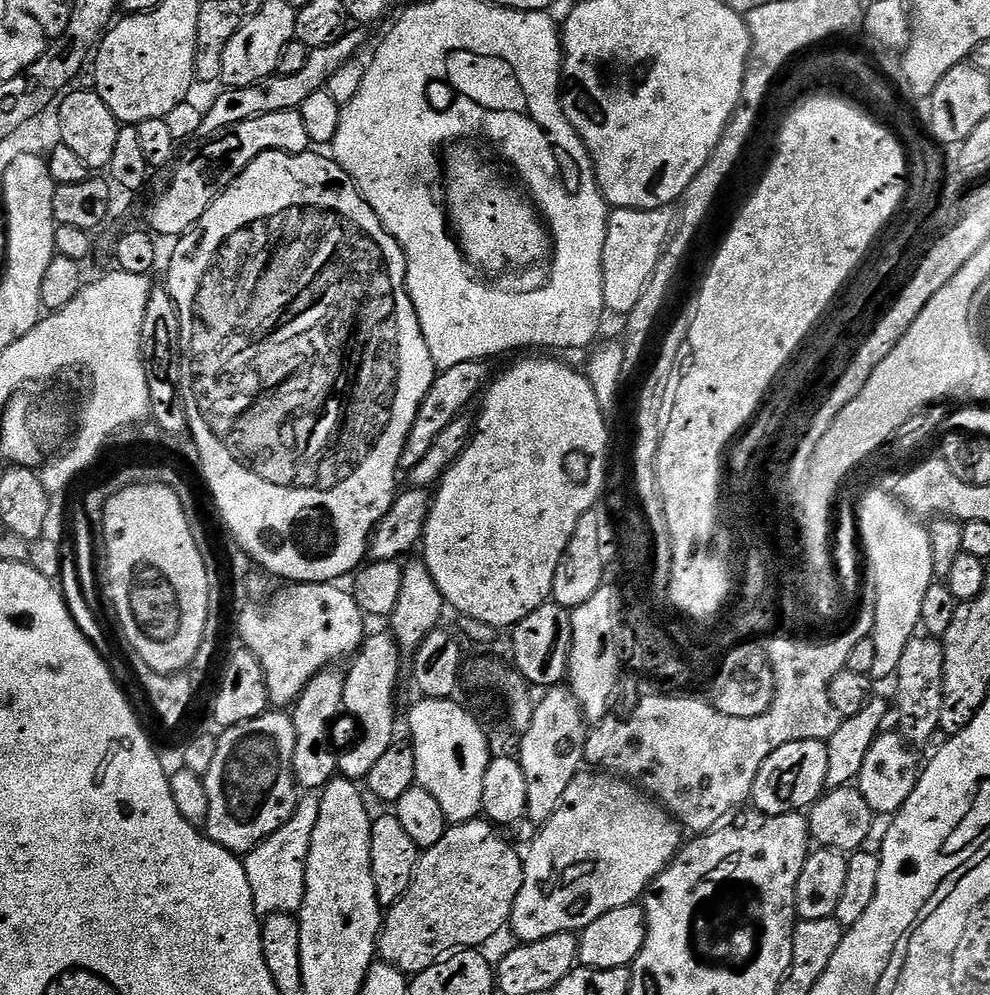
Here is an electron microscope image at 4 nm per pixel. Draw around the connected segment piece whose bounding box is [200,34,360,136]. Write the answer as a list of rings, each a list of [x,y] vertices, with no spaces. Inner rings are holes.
[[[346,34],[338,42],[334,42],[325,48],[313,48],[306,58],[306,66],[298,70],[298,74],[286,74],[285,76],[273,74],[267,76],[260,84],[251,84],[245,88],[224,88],[218,94],[218,102],[209,112],[204,113],[204,121],[200,132],[204,136],[214,134],[226,126],[234,126],[238,122],[246,122],[250,118],[258,118],[262,114],[274,114],[275,112],[294,112],[300,109],[302,102],[310,98],[310,94],[321,91],[327,85],[330,74],[338,70],[346,61],[353,59],[360,48],[360,40],[353,34]]]

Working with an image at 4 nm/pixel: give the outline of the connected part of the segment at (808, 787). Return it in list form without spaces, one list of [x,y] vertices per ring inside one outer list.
[[[799,740],[778,746],[758,770],[752,787],[751,803],[759,812],[781,816],[791,812],[803,813],[824,795],[826,770],[828,769],[828,746],[823,740]]]

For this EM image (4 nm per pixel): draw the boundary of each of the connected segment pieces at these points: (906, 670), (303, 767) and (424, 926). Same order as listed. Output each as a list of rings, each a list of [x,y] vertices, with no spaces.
[[[918,634],[906,645],[906,651],[902,654],[902,662],[898,662],[898,670],[894,677],[896,683],[896,704],[894,700],[894,712],[900,715],[899,731],[905,740],[913,746],[924,744],[932,735],[937,735],[940,727],[940,715],[942,714],[942,686],[944,685],[944,641],[943,639],[927,634]]]
[[[336,666],[323,668],[317,676],[310,678],[290,712],[296,727],[294,774],[297,785],[304,790],[323,790],[338,772],[338,752],[332,749],[332,728],[328,725],[344,712],[345,673],[338,669]]]
[[[477,818],[470,822],[462,822],[461,824],[454,824],[448,827],[446,834],[442,834],[442,839],[436,845],[423,849],[420,853],[420,859],[416,862],[416,873],[410,882],[410,886],[406,890],[406,894],[402,894],[402,898],[397,904],[393,904],[391,908],[387,909],[382,916],[382,931],[378,941],[378,956],[385,964],[392,964],[400,969],[405,974],[415,974],[426,970],[437,960],[457,951],[457,950],[476,950],[484,943],[486,938],[492,937],[493,933],[503,926],[507,925],[512,918],[512,907],[518,898],[518,894],[522,890],[522,882],[524,881],[524,861],[521,853],[516,853],[502,837],[496,832],[497,829],[493,827],[487,819]]]

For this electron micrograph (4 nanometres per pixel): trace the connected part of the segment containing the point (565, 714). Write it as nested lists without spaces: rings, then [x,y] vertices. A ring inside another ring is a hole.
[[[559,684],[547,689],[536,703],[530,726],[521,733],[518,759],[528,784],[527,819],[542,826],[560,807],[562,794],[581,771],[585,761],[584,750],[588,735],[588,724],[583,708],[572,690]]]

